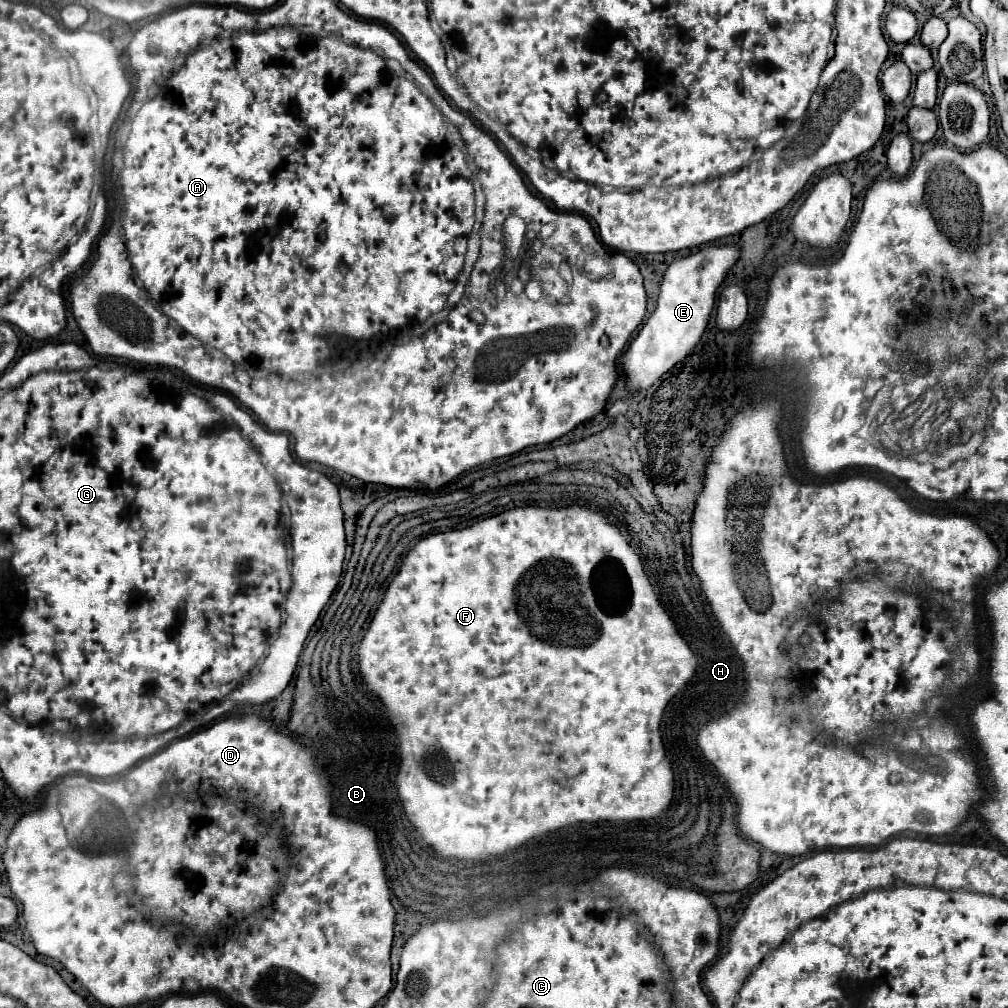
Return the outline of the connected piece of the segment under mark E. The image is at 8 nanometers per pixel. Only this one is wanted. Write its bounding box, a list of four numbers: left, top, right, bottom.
[622,243,740,391]

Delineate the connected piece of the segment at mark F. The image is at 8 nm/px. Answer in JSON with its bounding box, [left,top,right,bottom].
[358,505,698,861]

